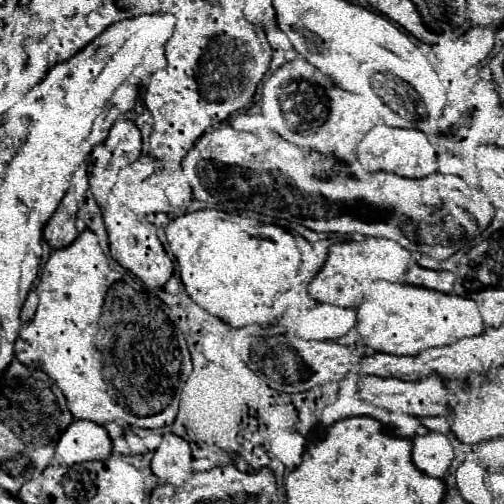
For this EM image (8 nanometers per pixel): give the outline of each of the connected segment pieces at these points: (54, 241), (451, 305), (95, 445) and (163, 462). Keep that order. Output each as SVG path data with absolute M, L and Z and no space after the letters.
M72 189L64 197L64 201L60 203L58 211L54 213L54 217L46 223L44 239L52 247L68 245L78 235L78 231L76 231L76 217L78 217L78 197L76 197L76 193Z
M374 283L370 297L358 309L358 333L364 343L392 355L416 355L430 347L452 345L464 337L476 337L484 329L476 301L404 283Z
M76 419L68 431L56 443L54 463L58 465L74 465L92 459L104 459L112 451L112 441L106 435L104 425L94 421Z
M166 433L160 447L154 451L150 469L162 481L174 485L176 489L192 475L192 447L186 439Z

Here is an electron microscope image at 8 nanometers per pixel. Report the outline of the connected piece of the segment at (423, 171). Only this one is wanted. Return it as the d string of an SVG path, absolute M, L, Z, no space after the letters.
M382 119L382 123L378 123L376 129L372 129L362 139L358 153L360 153L360 163L370 173L372 171L388 171L388 173L396 173L402 177L420 179L420 177L428 177L438 171L436 151L426 133L422 133L418 129L394 129L394 127L388 127L384 123L384 119Z

